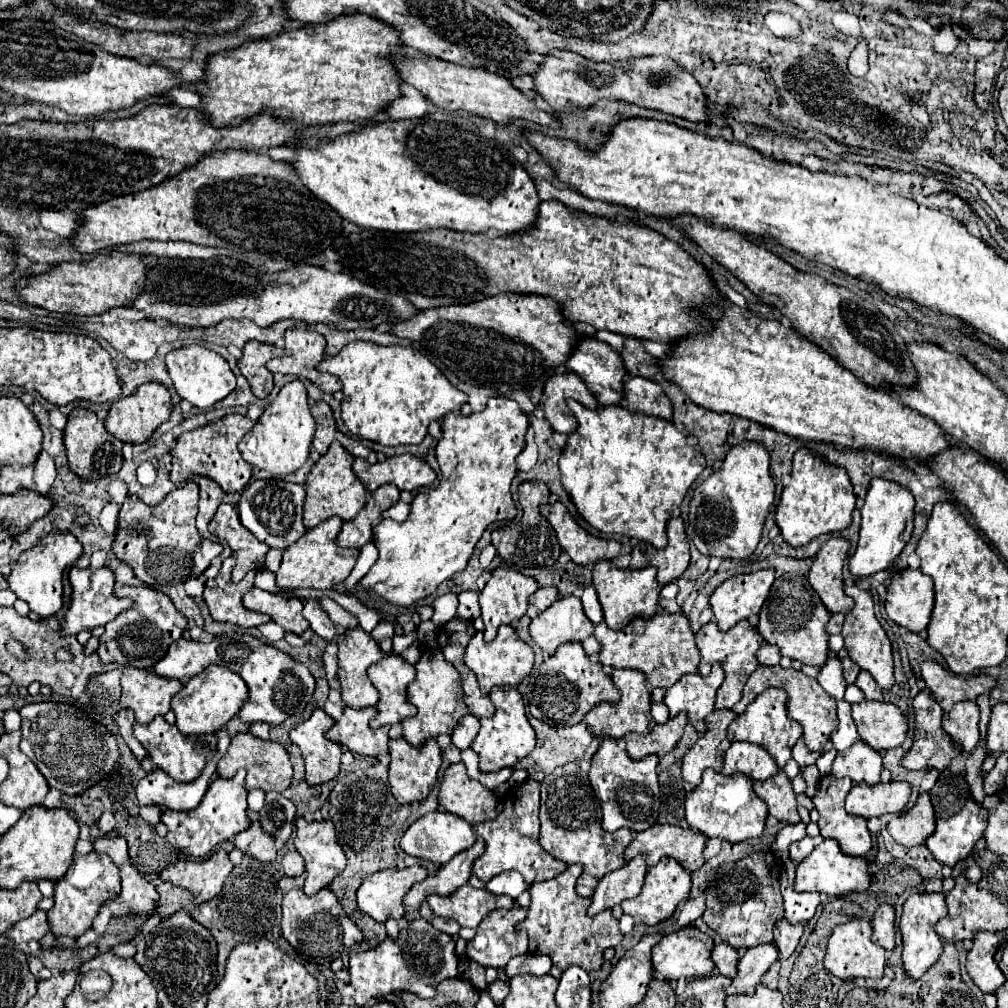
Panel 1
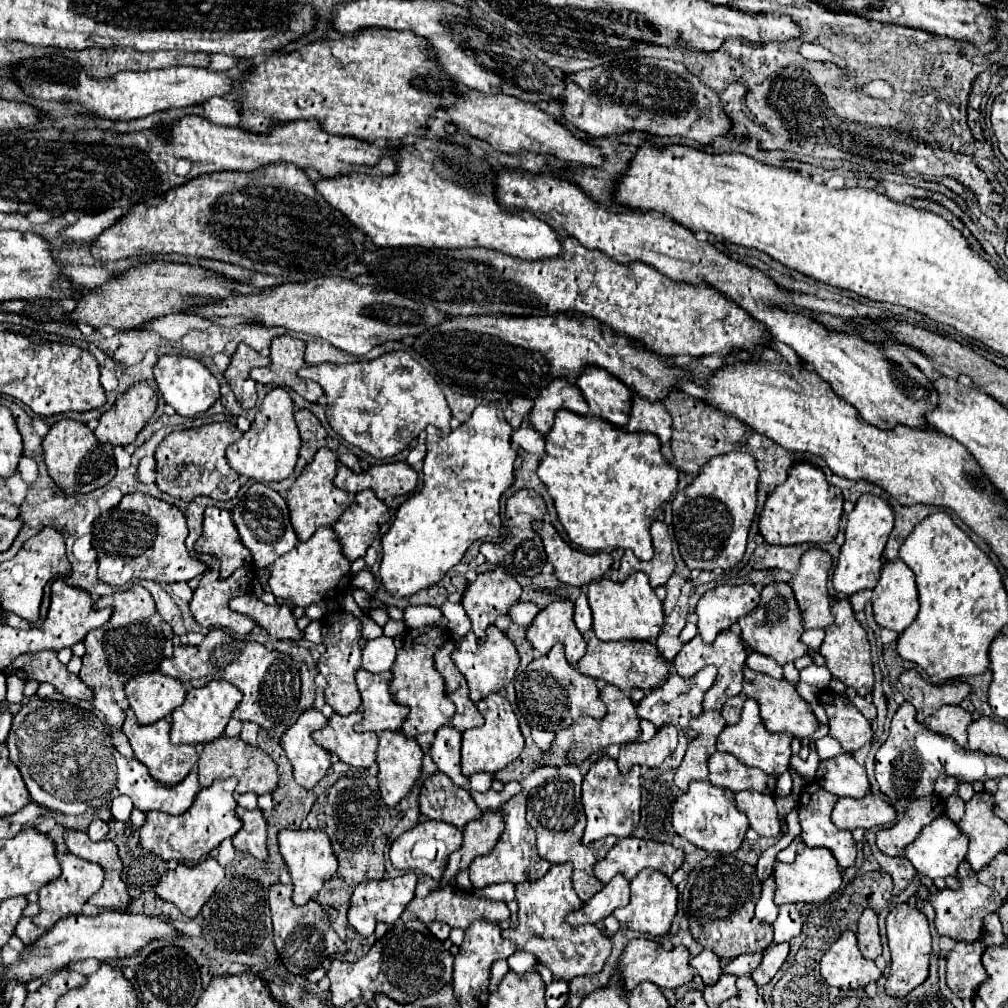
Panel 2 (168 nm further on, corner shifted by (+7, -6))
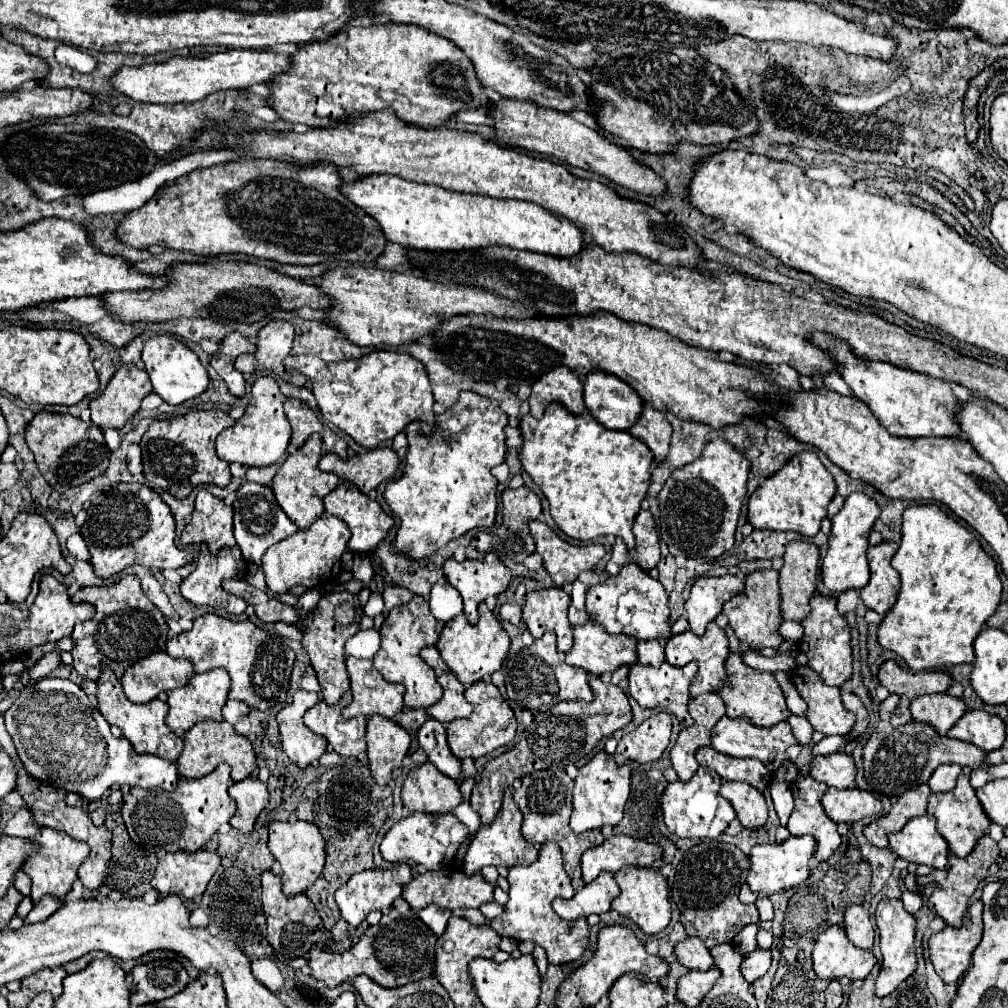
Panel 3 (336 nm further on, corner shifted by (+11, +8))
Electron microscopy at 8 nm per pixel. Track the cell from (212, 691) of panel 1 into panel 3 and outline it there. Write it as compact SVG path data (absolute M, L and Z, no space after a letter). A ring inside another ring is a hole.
M222 668L212 670L212 672L204 672L204 674L194 674L186 686L168 692L170 712L166 716L166 724L172 728L174 734L184 736L184 732L188 732L200 720L220 722L222 720L222 706L226 704L226 696L228 696L228 688L230 688L228 672L224 672Z

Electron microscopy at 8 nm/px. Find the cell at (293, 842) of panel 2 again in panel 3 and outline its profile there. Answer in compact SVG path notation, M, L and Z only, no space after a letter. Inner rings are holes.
M270 822L270 840L268 840L268 850L272 856L280 862L282 866L282 892L286 896L296 896L302 894L308 886L316 882L324 868L324 858L326 858L326 842L320 836L318 828L312 822Z

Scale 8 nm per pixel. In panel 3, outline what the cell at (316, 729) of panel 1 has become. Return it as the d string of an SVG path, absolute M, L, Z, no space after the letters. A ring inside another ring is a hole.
M296 690L292 704L284 706L278 712L278 726L280 726L280 740L284 746L286 756L296 762L300 768L310 766L312 760L318 760L326 750L326 740L318 734L312 734L310 728L302 722L306 710L318 702L314 692Z

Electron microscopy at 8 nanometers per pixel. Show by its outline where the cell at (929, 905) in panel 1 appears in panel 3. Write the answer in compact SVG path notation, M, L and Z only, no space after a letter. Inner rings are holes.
M882 900L876 908L876 924L880 932L880 950L882 950L882 970L876 978L876 996L888 996L896 990L908 976L916 970L916 954L914 954L914 934L916 934L916 920L908 914L900 900Z

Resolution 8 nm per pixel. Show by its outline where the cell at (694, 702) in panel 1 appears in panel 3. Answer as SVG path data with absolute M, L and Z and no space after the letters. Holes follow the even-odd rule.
M662 662L660 666L642 666L642 664L632 664L630 674L628 674L628 692L630 696L642 706L642 708L652 708L652 710L664 710L672 716L678 718L682 726L690 726L692 718L688 716L688 686L692 682L692 676L696 672L696 664L686 664L686 666L670 666Z

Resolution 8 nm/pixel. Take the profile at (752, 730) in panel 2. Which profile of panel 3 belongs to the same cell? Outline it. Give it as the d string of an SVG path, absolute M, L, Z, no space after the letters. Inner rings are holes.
M724 716L718 720L718 724L712 730L712 748L714 750L718 750L726 756L732 756L732 758L758 758L770 772L776 772L788 760L786 748L792 744L798 744L798 742L796 742L788 722L780 722L772 728L756 728L754 724L750 724L744 718L732 720L732 718Z

